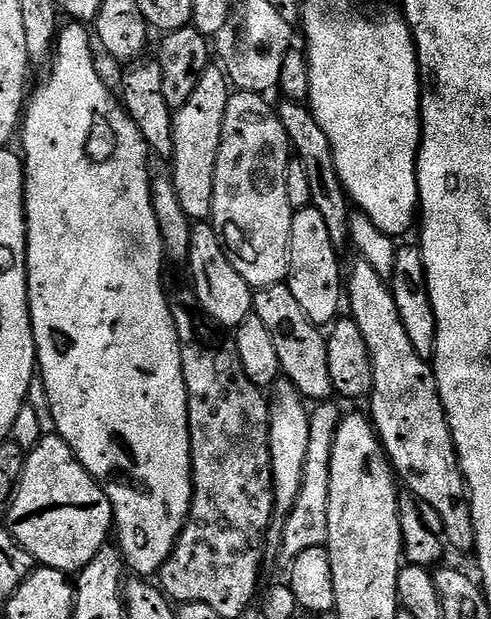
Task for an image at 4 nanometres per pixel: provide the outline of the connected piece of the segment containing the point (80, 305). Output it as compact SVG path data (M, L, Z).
M68 23L68 25L59 30L56 38L56 48L54 56L50 62L50 70L48 81L44 81L36 90L31 90L30 96L27 98L22 114L22 137L24 133L24 149L22 148L22 160L24 163L24 218L28 224L28 306L30 307L30 315L32 316L32 330L34 331L34 343L36 344L36 360L38 362L38 377L44 382L46 387L46 395L50 399L50 411L54 411L54 423L56 424L56 433L64 442L72 449L72 453L82 463L82 467L88 472L92 478L102 487L102 491L106 495L106 499L110 499L110 507L112 508L112 516L114 518L114 537L120 540L118 552L127 568L133 574L139 575L145 579L151 578L153 575L159 574L160 568L166 563L168 556L174 551L176 540L180 538L181 531L188 524L188 512L192 506L192 444L190 443L190 431L188 430L188 392L186 391L186 379L182 371L182 351L180 350L180 340L178 339L178 331L174 327L174 319L172 318L172 307L170 304L169 294L164 294L164 285L160 282L160 268L166 262L166 254L164 252L164 240L160 235L160 224L158 223L152 206L152 181L148 177L148 157L150 158L150 150L148 144L142 139L142 131L138 131L138 127L134 123L134 119L130 119L130 115L124 110L121 98L115 92L108 90L106 82L100 78L100 73L96 70L96 61L92 58L92 49L88 46L88 37L90 41L90 33L88 33L83 24Z

